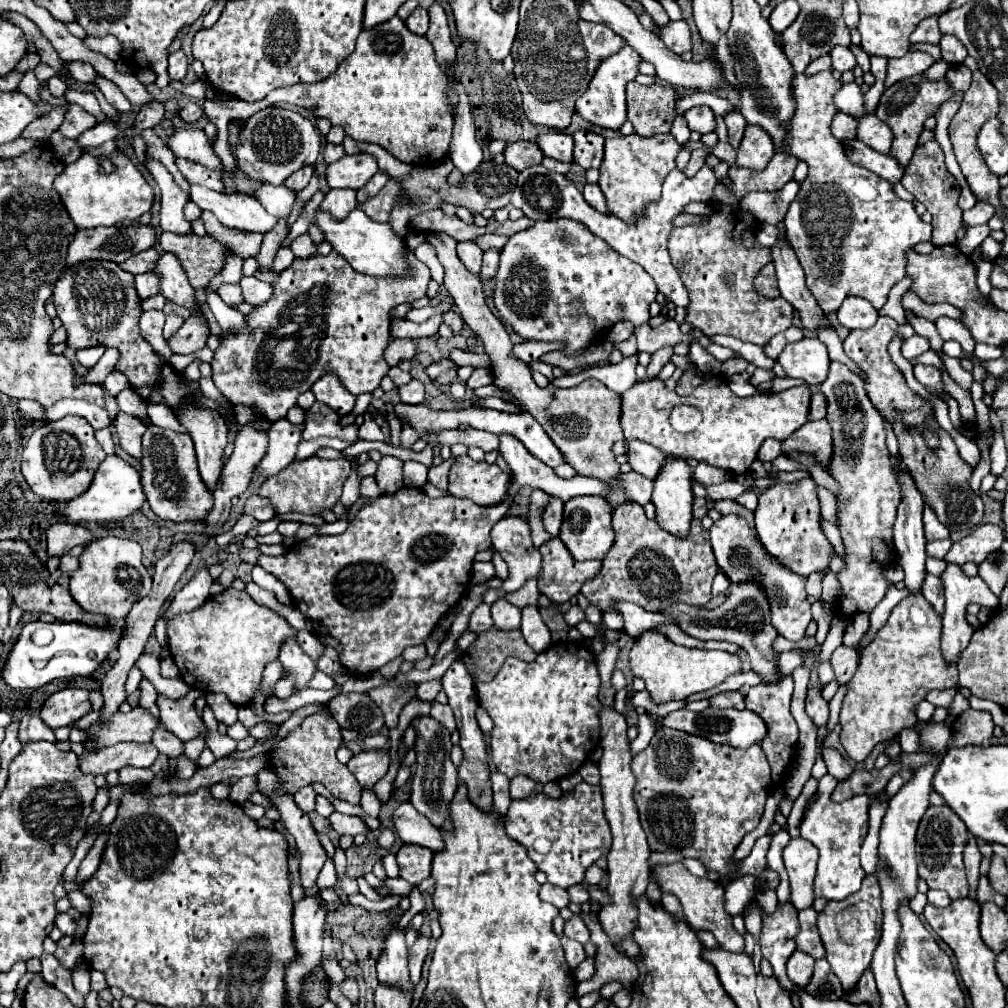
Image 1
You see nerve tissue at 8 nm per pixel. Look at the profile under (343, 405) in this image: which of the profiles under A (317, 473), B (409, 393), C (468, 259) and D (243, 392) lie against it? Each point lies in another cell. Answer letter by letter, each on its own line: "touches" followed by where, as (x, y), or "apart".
A: apart
B: apart
C: apart
D: touches (339, 380)

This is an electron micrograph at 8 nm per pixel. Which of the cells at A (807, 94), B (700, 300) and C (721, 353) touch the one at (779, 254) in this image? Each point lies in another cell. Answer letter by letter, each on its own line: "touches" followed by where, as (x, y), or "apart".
A: touches (802, 269)
B: touches (787, 301)
C: apart

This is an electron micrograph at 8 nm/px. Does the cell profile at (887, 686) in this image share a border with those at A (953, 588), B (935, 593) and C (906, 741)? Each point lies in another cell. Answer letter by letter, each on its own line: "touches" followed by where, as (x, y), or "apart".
A: touches (940, 643)
B: touches (930, 603)
C: touches (905, 728)

